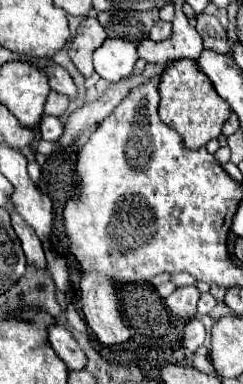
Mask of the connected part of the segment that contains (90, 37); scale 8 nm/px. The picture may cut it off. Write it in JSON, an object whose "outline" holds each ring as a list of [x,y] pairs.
{"outline":[[[83,17],[83,21],[77,27],[75,39],[71,43],[69,49],[69,57],[75,63],[75,67],[85,75],[91,77],[93,75],[93,53],[95,49],[99,49],[99,45],[107,39],[101,23],[97,21],[97,17]]]}

